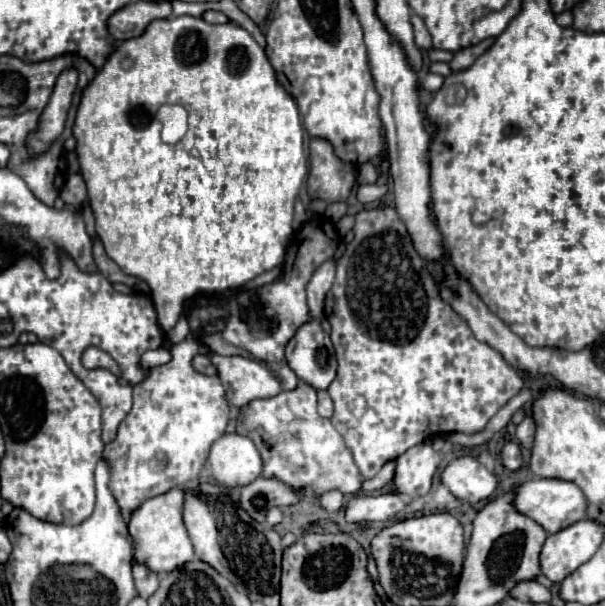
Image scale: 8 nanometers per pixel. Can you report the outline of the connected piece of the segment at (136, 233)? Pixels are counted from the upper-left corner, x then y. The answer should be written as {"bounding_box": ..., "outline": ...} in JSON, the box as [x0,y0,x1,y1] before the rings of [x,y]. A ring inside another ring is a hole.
{"bounding_box":[73,16,307,332],"outline":[[[173,16],[163,20],[153,20],[145,32],[137,38],[125,40],[105,62],[105,66],[95,74],[95,78],[85,86],[81,94],[81,102],[77,108],[73,136],[77,140],[77,156],[81,164],[81,176],[87,184],[89,204],[97,222],[97,234],[105,246],[105,252],[111,260],[115,260],[125,274],[137,276],[151,286],[153,304],[157,310],[157,324],[163,332],[169,332],[177,318],[183,312],[183,302],[195,292],[223,292],[227,288],[239,288],[259,276],[265,270],[271,270],[283,264],[285,246],[291,236],[291,220],[293,220],[293,204],[301,190],[301,184],[307,176],[307,158],[303,152],[303,128],[299,120],[299,110],[293,98],[277,84],[273,68],[263,52],[263,48],[251,38],[247,30],[241,26],[227,24],[207,24],[201,18],[193,16]],[[123,58],[131,58],[131,68],[121,68],[119,62]],[[163,104],[181,104],[189,114],[189,130],[187,134],[173,146],[165,144],[159,138],[161,126],[155,118],[155,112]]]}

